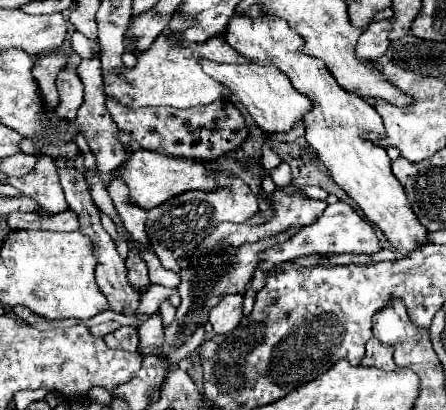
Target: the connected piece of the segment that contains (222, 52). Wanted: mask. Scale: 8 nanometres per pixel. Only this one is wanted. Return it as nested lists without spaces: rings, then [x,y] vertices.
[[[167,28],[163,30],[161,36],[157,36],[157,40],[151,44],[151,48],[139,56],[139,62],[135,68],[125,68],[127,82],[119,82],[115,74],[109,74],[105,78],[105,94],[115,96],[117,100],[121,100],[123,104],[127,104],[131,108],[139,108],[139,106],[173,106],[173,108],[205,106],[205,104],[211,104],[213,100],[225,96],[227,88],[203,72],[197,56],[207,56],[207,60],[223,62],[223,64],[225,62],[227,64],[251,64],[251,60],[245,60],[245,56],[241,56],[239,52],[233,52],[233,48],[229,48],[229,44],[225,44],[225,40],[221,36],[211,38],[205,44],[179,46],[177,42],[171,44],[165,34],[169,34]]]

